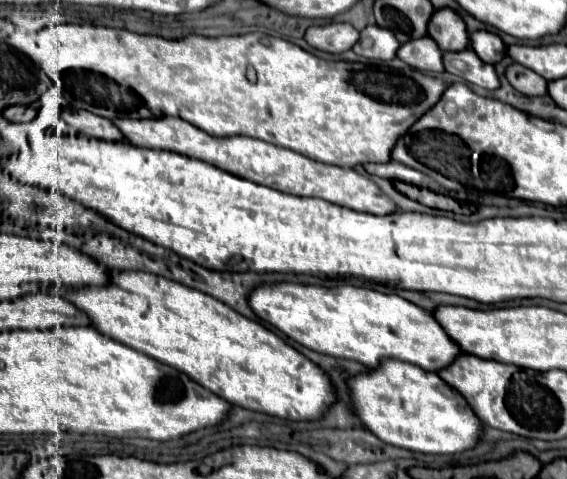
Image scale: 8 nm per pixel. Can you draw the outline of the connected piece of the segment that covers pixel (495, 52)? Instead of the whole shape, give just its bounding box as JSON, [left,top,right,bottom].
[470,30,506,64]

